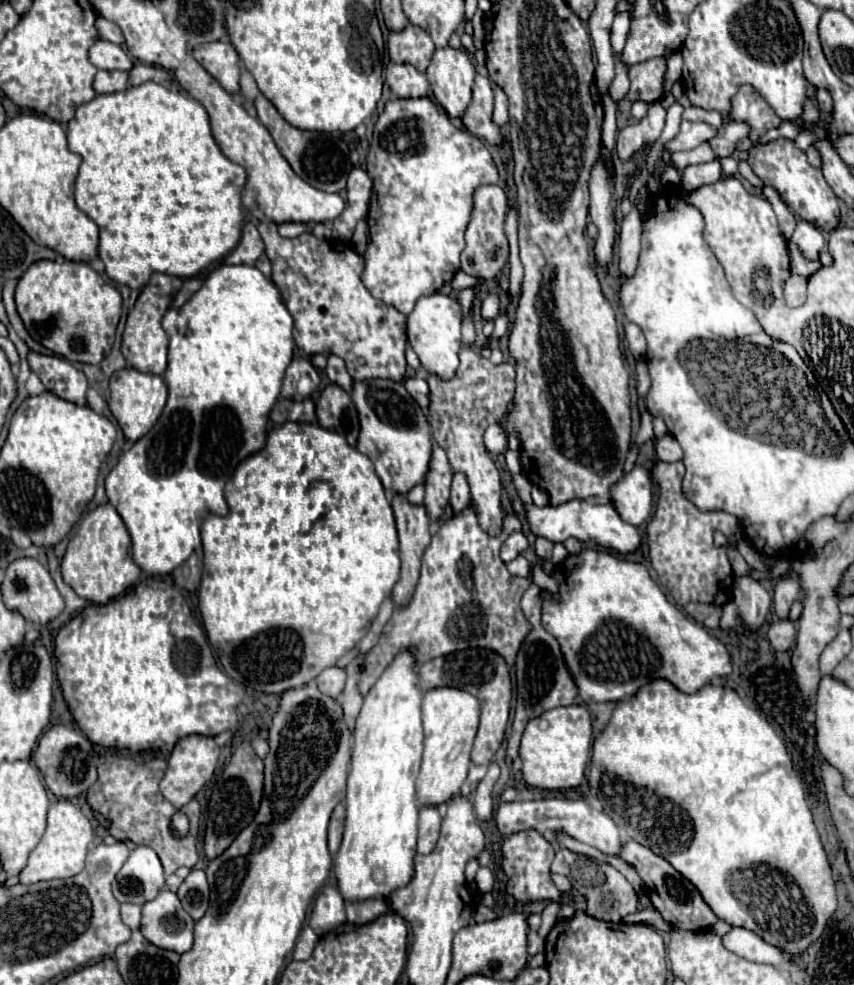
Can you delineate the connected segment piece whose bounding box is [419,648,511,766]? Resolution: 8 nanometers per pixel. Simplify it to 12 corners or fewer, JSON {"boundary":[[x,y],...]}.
{"boundary":[[469,648],[419,668],[419,688],[467,690],[479,700],[471,762],[503,742],[511,678],[501,656]]}

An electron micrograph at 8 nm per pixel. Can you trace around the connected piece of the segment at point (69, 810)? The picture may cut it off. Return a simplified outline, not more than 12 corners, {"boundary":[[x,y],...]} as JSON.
{"boundary":[[57,800],[47,830],[19,874],[21,884],[83,870],[93,826]]}

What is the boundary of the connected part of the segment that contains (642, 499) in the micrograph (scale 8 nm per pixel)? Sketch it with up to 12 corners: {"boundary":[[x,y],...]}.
{"boundary":[[635,466],[611,486],[617,514],[633,526],[653,510],[653,482]]}

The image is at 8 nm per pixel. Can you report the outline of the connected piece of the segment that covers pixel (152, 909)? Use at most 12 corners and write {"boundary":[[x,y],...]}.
{"boundary":[[161,890],[143,904],[141,934],[183,954],[193,918],[177,894]]}

